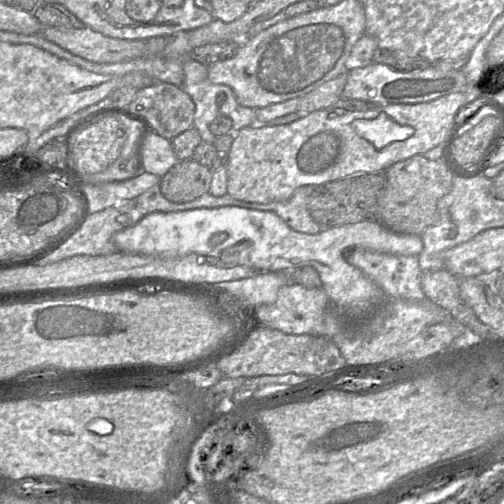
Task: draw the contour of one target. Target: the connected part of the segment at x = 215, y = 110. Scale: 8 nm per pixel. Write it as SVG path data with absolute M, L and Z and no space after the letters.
M192 58L183 61L184 83L181 88L191 97L195 104L194 124L201 136L202 142L213 144L216 136L210 129L210 123L219 115L226 115L232 120L232 132L238 132L244 127L256 124L256 109L241 106L232 88L222 84L213 84L208 79L208 68Z

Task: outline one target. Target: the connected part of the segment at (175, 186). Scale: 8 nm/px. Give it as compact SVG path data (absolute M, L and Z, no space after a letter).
M193 159L179 161L160 180L162 195L173 203L193 201L207 193L213 172Z

